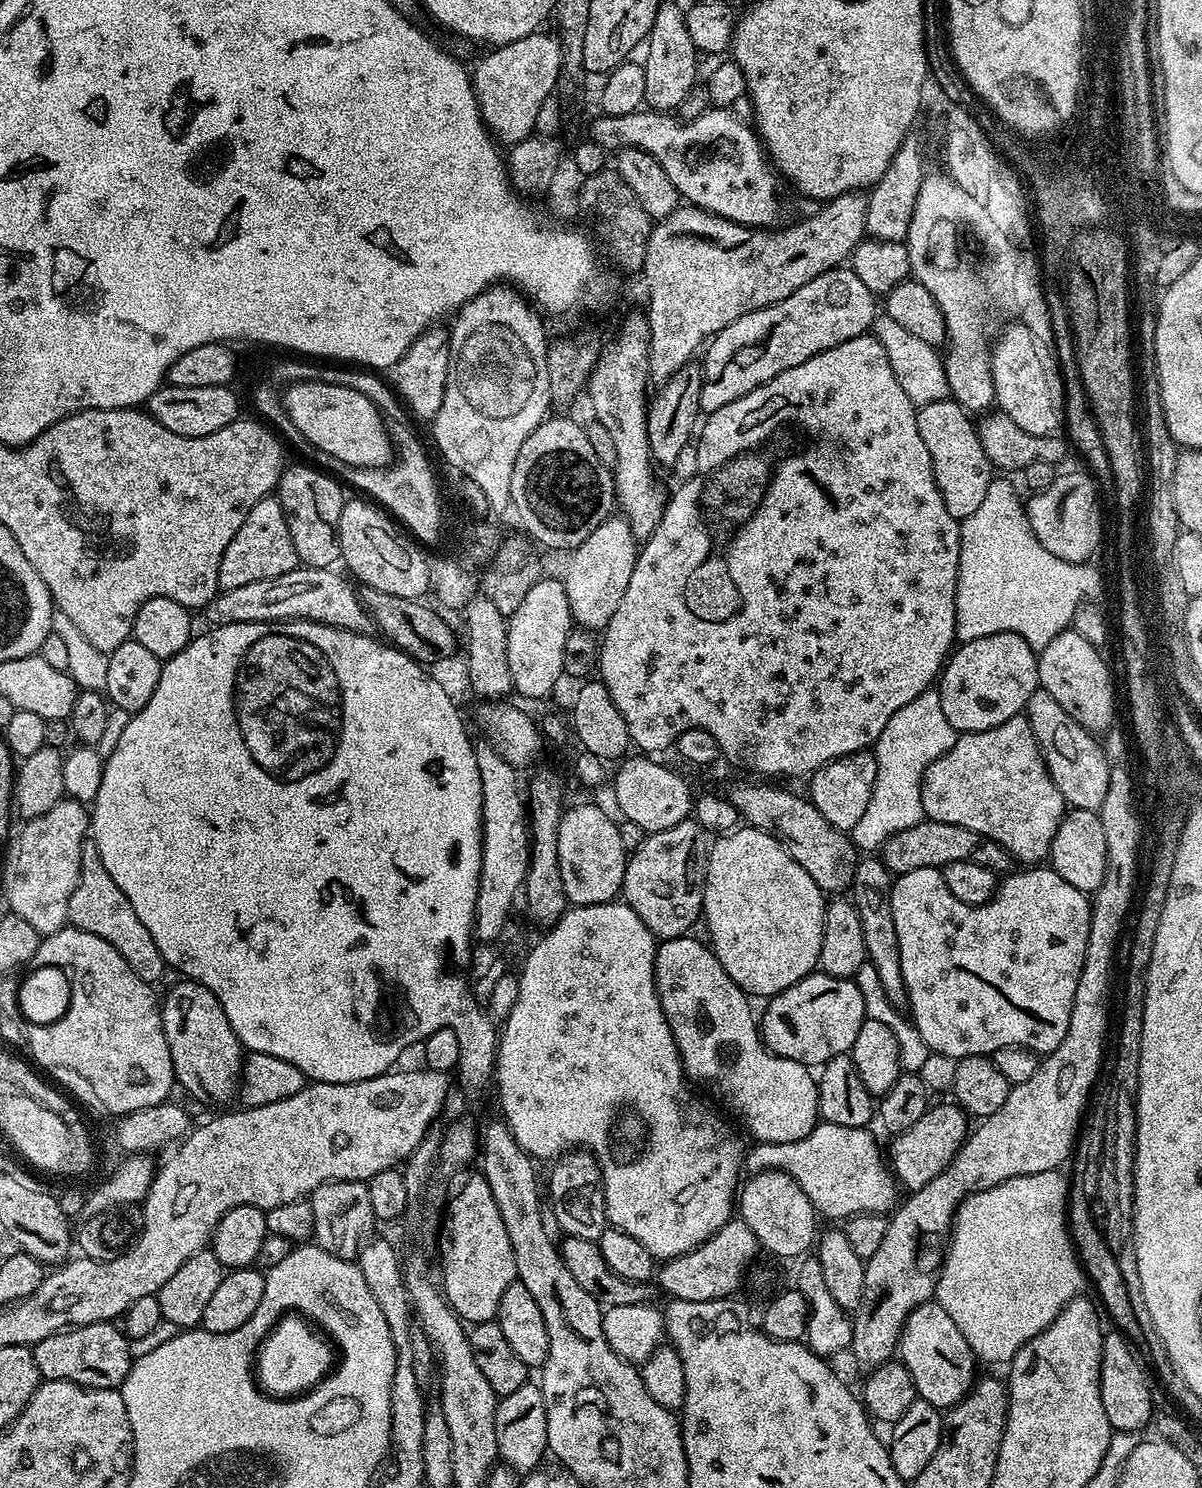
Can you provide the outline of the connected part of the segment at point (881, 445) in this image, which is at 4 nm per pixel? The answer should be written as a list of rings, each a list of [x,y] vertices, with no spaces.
[[[865,334],[858,338],[850,338],[830,350],[822,350],[822,354],[814,354],[802,366],[794,366],[782,374],[778,374],[770,382],[750,390],[750,394],[742,394],[734,402],[722,406],[718,411],[711,413],[708,420],[698,432],[695,446],[698,452],[698,470],[692,478],[683,481],[673,496],[667,497],[664,513],[648,540],[643,541],[642,547],[637,551],[634,562],[634,574],[630,574],[630,582],[626,585],[626,594],[622,594],[622,602],[618,610],[614,610],[614,618],[602,630],[602,639],[599,641],[600,655],[598,657],[598,676],[604,681],[606,690],[610,690],[610,698],[614,698],[614,706],[618,706],[618,714],[626,718],[628,723],[628,739],[636,744],[641,753],[660,754],[663,748],[671,749],[675,745],[678,734],[682,730],[701,728],[714,738],[720,747],[720,755],[729,760],[736,768],[745,768],[748,772],[757,772],[757,777],[774,778],[770,776],[804,776],[817,772],[824,764],[842,758],[846,754],[863,752],[871,749],[876,740],[886,730],[886,722],[906,706],[906,702],[914,702],[918,694],[929,691],[937,683],[938,677],[950,655],[956,638],[956,587],[958,586],[958,562],[960,561],[960,526],[961,521],[956,520],[946,510],[946,502],[942,502],[942,494],[936,485],[930,462],[930,450],[926,450],[926,442],[922,442],[922,434],[918,434],[916,421],[917,405],[906,398],[906,390],[894,378],[890,370],[890,358],[886,358],[886,350],[882,350],[882,342],[876,340],[875,335]]]

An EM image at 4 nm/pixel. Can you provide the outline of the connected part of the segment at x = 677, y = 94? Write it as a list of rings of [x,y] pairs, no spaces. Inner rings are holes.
[[[661,3],[658,14],[654,18],[654,26],[648,32],[646,41],[646,49],[648,53],[642,57],[644,65],[644,104],[653,112],[671,113],[673,110],[679,109],[682,98],[686,98],[686,94],[690,94],[690,90],[697,87],[696,80],[696,59],[698,53],[694,46],[694,41],[690,39],[690,30],[686,30],[686,22],[684,21],[685,9],[679,8],[676,4]]]

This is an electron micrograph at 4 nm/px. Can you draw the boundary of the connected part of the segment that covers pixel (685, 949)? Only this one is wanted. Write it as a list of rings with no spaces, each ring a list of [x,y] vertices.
[[[685,934],[675,936],[672,940],[660,940],[656,946],[654,962],[656,993],[666,1014],[666,1022],[674,1034],[685,1077],[689,1081],[697,1080],[698,1083],[705,1084],[748,1127],[753,1141],[785,1144],[806,1138],[806,1134],[813,1132],[820,1120],[816,1089],[818,1080],[813,1069],[790,1058],[775,1056],[765,1048],[757,1013],[752,1013],[752,1008],[748,1005],[749,997],[732,981],[730,974],[722,970],[711,947],[703,939],[695,940],[694,937],[695,935]]]

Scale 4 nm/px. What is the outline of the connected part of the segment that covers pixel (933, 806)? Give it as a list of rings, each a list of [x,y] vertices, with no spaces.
[[[1023,715],[1010,718],[1006,722],[1002,722],[1002,726],[994,726],[990,730],[982,730],[981,732],[965,732],[957,735],[954,746],[950,746],[950,750],[946,750],[946,754],[942,754],[942,758],[938,758],[928,767],[924,775],[924,781],[920,787],[922,794],[922,806],[924,807],[924,815],[934,822],[950,822],[950,826],[966,826],[966,830],[974,830],[980,836],[990,838],[994,842],[998,842],[1012,857],[1013,861],[1023,863],[1028,866],[1035,865],[1037,862],[1049,855],[1052,851],[1052,843],[1054,842],[1054,834],[1058,830],[1058,826],[1064,820],[1066,805],[1062,794],[1054,786],[1054,782],[1048,773],[1048,767],[1044,761],[1044,756],[1040,752],[1040,743],[1034,739],[1034,730],[1029,726],[1027,719]]]

